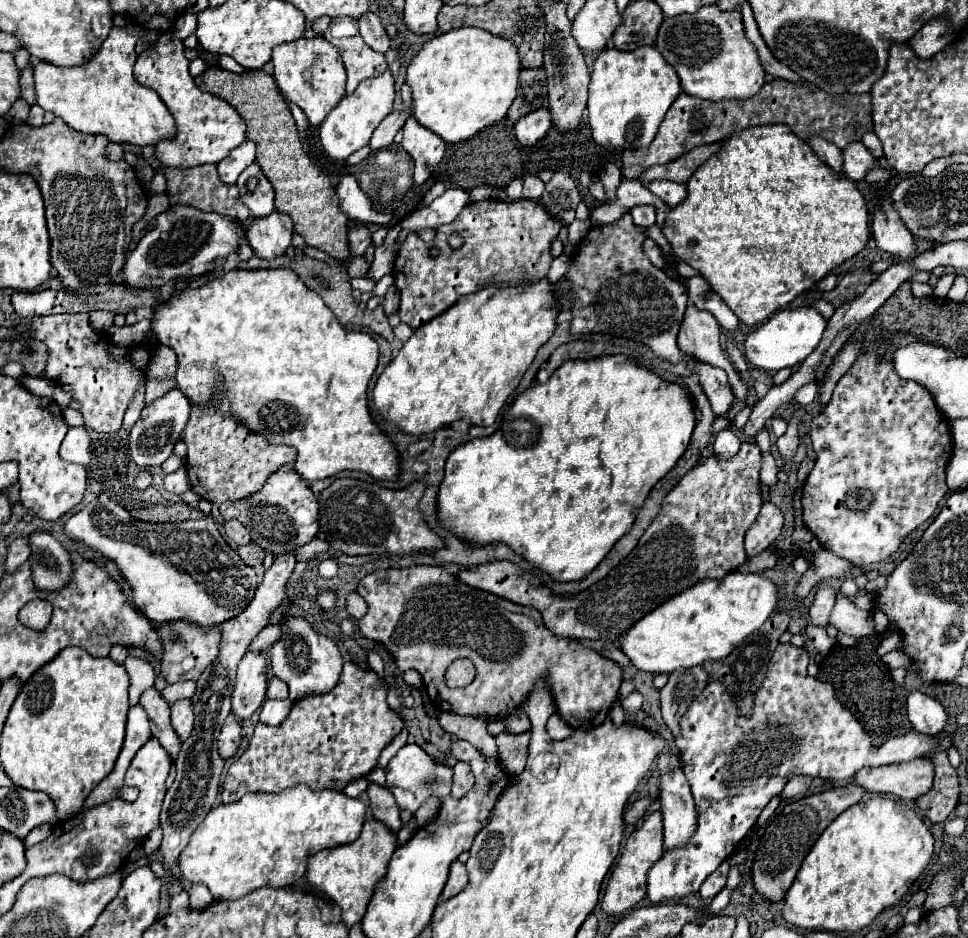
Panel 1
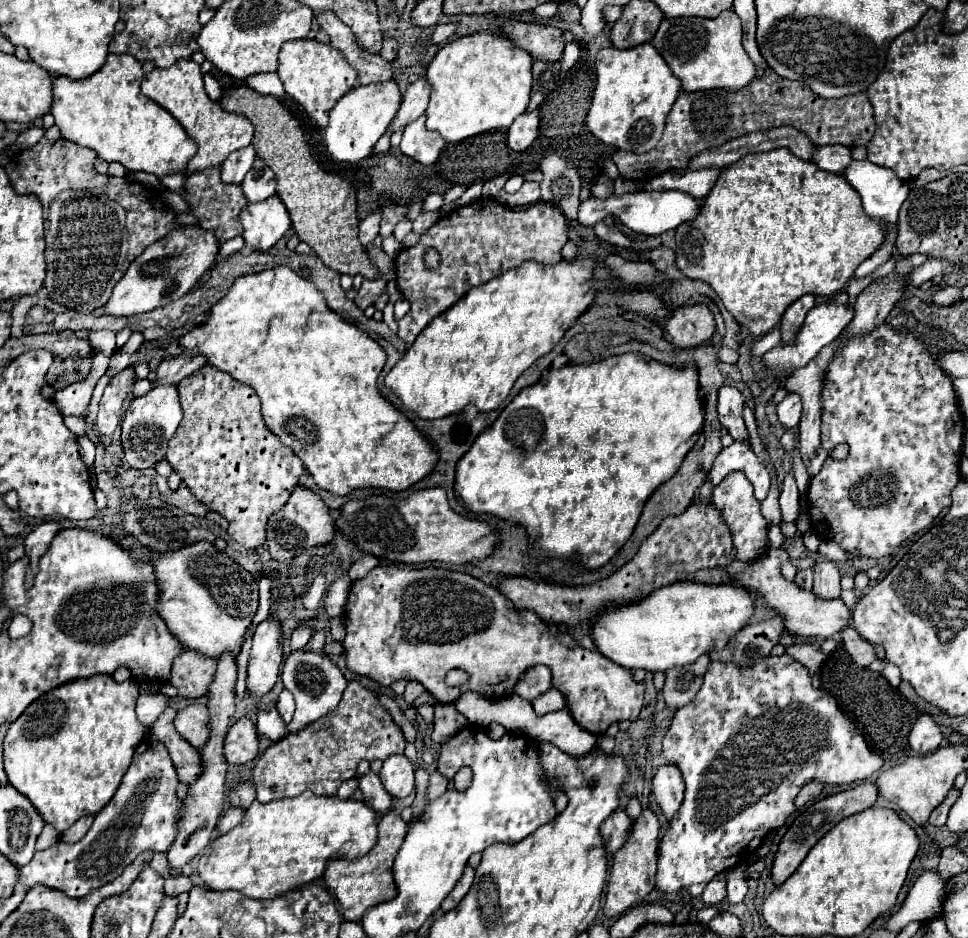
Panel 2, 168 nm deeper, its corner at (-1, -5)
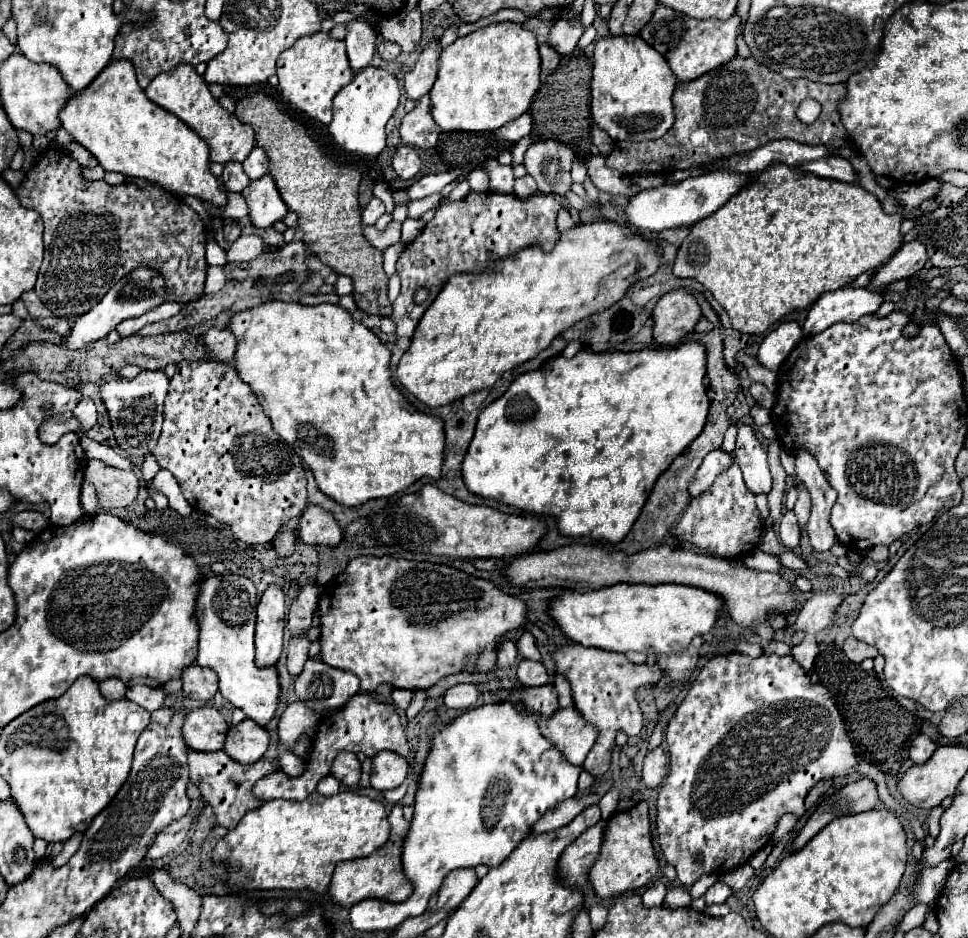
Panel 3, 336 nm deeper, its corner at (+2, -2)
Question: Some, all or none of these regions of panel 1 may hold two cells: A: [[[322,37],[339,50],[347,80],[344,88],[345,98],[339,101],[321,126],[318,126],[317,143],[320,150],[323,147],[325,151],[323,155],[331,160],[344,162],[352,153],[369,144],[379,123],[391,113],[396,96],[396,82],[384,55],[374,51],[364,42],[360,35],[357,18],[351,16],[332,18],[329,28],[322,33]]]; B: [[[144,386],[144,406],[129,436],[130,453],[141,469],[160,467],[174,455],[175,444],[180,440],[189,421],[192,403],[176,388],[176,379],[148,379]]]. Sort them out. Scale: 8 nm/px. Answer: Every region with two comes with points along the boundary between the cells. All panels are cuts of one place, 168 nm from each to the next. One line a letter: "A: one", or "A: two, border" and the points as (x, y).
A: two, border (387, 67), (381, 74), (366, 78), (353, 92), (346, 95)
B: two, border (175, 388), (170, 388), (153, 402), (144, 406)

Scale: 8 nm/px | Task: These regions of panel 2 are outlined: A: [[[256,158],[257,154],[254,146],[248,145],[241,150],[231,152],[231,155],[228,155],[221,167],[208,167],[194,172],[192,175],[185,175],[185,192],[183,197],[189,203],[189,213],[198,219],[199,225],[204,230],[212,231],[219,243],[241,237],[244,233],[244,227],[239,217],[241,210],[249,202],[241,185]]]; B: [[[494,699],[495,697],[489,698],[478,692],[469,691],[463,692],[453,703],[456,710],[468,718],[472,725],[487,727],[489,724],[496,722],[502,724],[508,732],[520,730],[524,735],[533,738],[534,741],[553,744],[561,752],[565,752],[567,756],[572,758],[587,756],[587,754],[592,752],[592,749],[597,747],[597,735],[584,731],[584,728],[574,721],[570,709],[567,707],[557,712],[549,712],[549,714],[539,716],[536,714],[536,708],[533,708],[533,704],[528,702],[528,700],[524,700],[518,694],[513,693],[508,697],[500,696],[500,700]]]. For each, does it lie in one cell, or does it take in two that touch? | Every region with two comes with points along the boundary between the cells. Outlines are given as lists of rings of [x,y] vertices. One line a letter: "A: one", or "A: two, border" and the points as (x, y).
A: two, border (221, 167), (220, 177), (224, 181), (240, 185)
B: one

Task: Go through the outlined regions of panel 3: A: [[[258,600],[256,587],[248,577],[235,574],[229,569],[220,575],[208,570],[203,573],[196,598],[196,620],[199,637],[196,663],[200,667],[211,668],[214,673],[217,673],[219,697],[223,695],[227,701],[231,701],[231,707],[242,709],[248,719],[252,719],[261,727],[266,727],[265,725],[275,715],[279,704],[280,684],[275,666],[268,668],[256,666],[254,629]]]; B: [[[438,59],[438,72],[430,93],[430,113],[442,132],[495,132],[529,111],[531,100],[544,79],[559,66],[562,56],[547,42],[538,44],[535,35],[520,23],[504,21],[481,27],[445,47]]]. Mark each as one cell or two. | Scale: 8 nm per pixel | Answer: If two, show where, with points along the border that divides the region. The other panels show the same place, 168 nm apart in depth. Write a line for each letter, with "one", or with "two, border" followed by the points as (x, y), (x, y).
A: one
B: two, border (538, 44), (537, 49), (540, 59), (539, 79), (541, 82)

